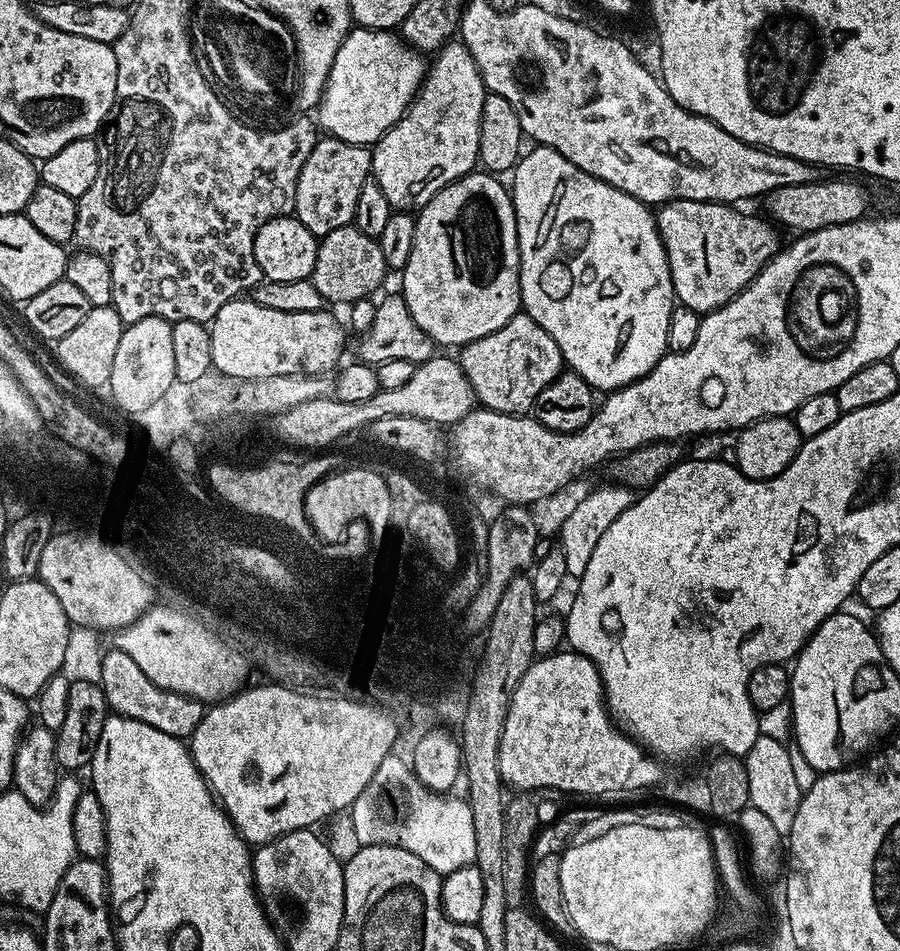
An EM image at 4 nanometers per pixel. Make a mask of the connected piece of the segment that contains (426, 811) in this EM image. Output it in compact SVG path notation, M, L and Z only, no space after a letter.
M427 790L416 792L412 796L412 809L404 816L404 821L396 828L395 843L400 847L410 850L410 854L418 854L430 870L439 872L441 877L446 877L454 870L462 870L462 866L476 863L477 843L475 842L474 816L467 799L456 797L456 794L440 795Z

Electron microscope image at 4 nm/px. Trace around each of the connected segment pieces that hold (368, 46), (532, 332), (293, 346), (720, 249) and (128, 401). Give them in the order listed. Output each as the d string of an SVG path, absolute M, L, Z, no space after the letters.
M353 27L334 54L334 66L320 99L319 127L333 140L375 146L415 100L426 75L423 58L395 31Z
M518 314L510 318L502 330L494 330L494 334L464 345L459 349L458 359L477 401L483 407L511 416L531 413L538 394L542 394L565 367L558 342L527 314Z
M251 298L231 300L210 321L208 333L213 369L230 378L242 379L262 379L271 375L323 376L341 363L345 328L341 324L328 310L286 314L286 310L258 306Z
M671 200L655 213L670 262L672 290L683 307L701 314L720 308L734 299L780 251L781 233L767 219L759 220L740 210L730 204Z
M151 316L142 318L142 322L134 322L125 327L114 357L114 370L110 370L107 382L107 387L112 388L112 396L122 411L135 414L148 409L177 380L174 374L172 326L173 321Z

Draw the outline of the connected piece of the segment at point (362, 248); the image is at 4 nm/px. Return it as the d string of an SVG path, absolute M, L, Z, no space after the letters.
M351 223L330 230L330 234L319 237L318 258L310 277L312 285L322 294L329 304L351 306L356 300L369 299L380 288L384 275L389 275L386 258L382 258L382 246L377 237L362 234L356 225Z

